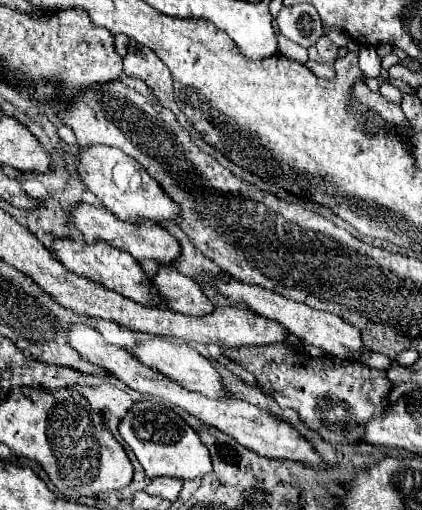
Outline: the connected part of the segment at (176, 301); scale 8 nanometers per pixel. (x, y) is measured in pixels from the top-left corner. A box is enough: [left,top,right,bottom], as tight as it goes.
[153,265,215,317]

